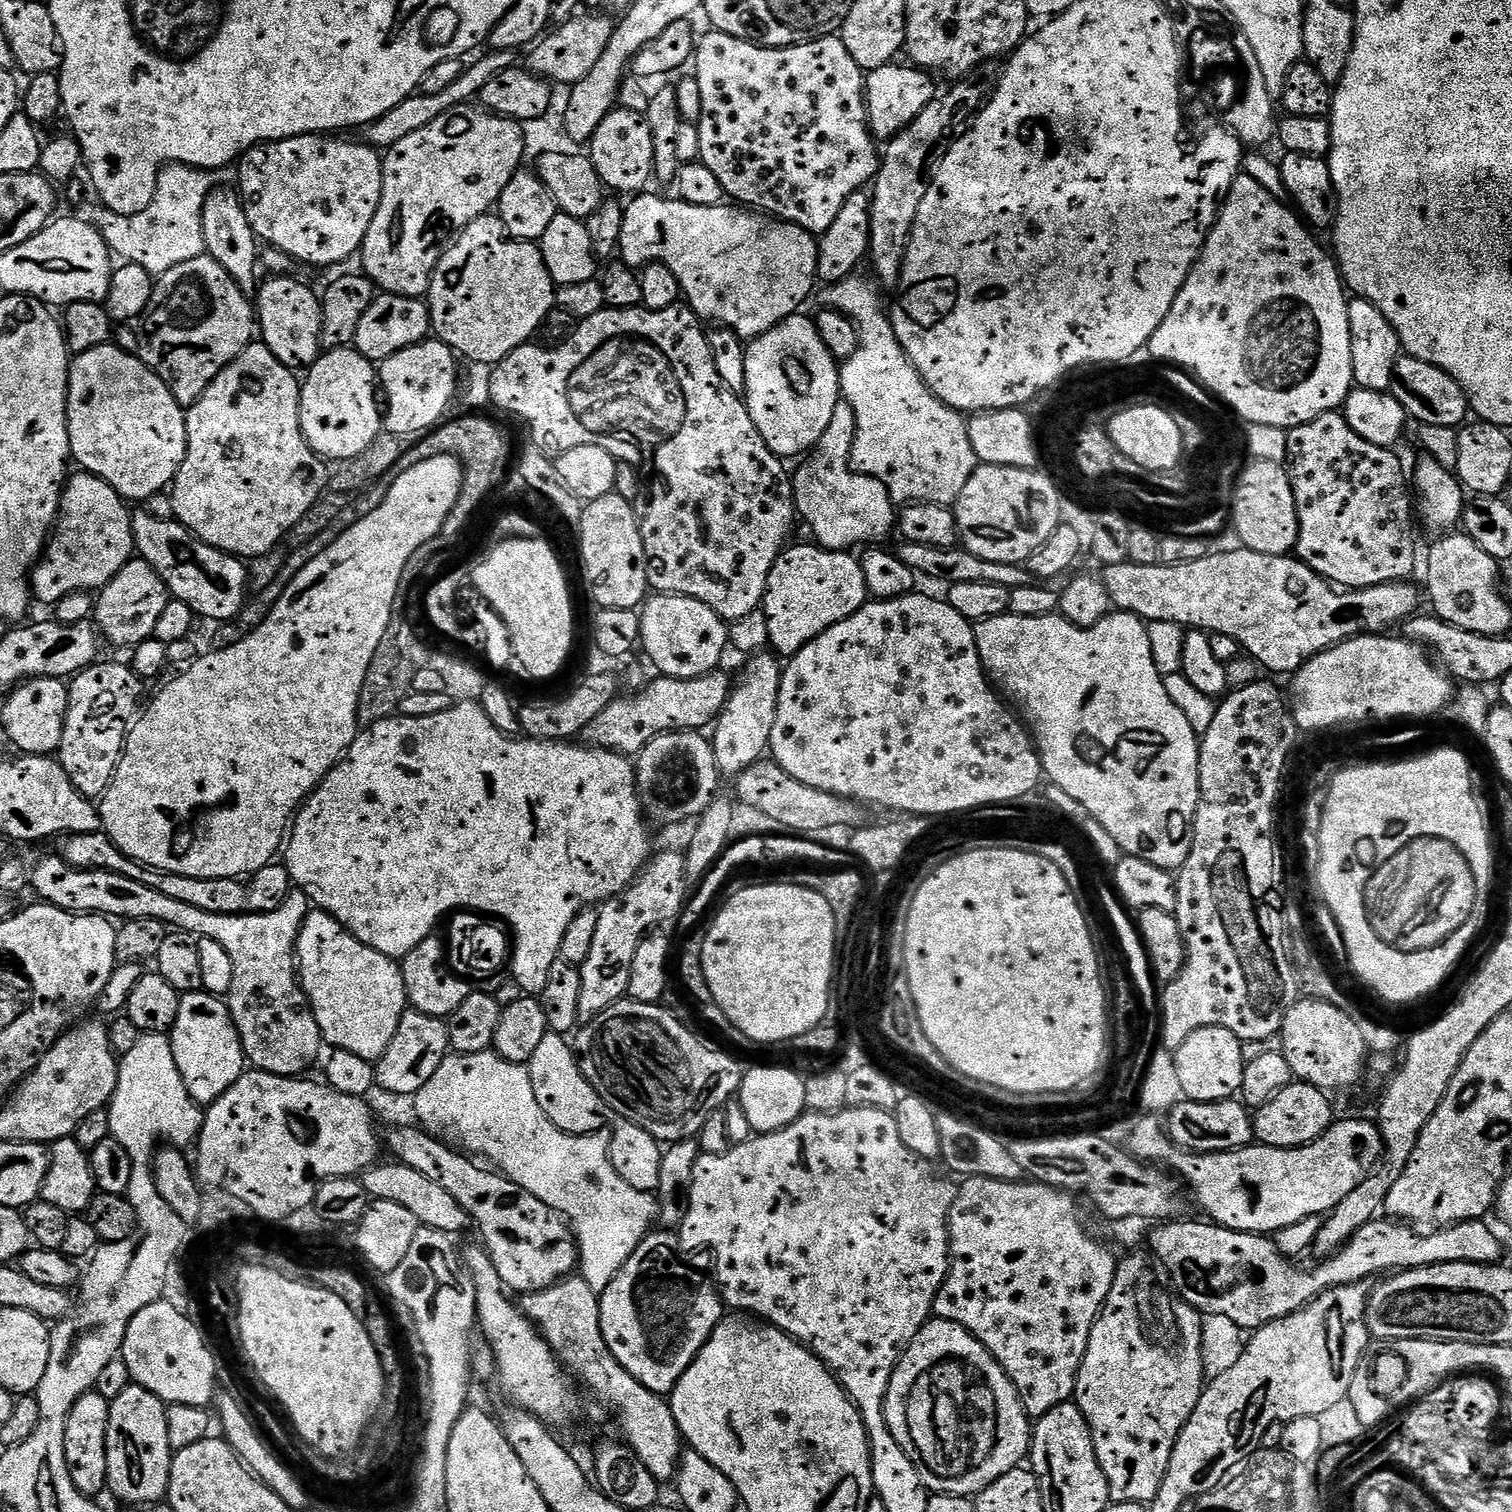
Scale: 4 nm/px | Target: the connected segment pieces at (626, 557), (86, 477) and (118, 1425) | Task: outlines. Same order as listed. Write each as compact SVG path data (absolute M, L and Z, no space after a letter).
M615 494L589 500L580 515L580 564L584 567L584 588L590 599L600 608L639 609L649 595L648 563L644 557L644 543L640 533L640 522L633 501Z
M83 470L77 473L69 475L64 485L54 531L43 557L30 573L33 597L48 606L54 606L71 592L104 588L134 559L136 552L132 512L124 497L94 473Z
M129 1383L122 1394L110 1402L110 1422L106 1430L107 1491L113 1492L124 1504L149 1504L155 1506L167 1497L170 1482L170 1466L173 1458L170 1434L166 1430L166 1405L150 1390L140 1384Z

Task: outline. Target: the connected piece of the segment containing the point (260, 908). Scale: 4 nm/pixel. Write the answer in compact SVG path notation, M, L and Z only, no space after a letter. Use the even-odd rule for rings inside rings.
M102 830L99 832L67 833L57 837L55 851L74 868L85 871L102 869L107 872L118 873L132 881L141 882L158 890L168 898L175 898L188 906L197 906L207 913L228 915L247 915L249 912L272 913L285 901L292 891L291 876L288 869L280 862L268 864L256 872L248 881L241 879L200 879L186 878L185 875L170 874L156 866L146 866L123 855L112 840Z

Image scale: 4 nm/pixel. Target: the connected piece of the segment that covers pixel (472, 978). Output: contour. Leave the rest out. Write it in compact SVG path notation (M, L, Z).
M460 910L448 922L446 957L452 975L467 980L469 985L477 987L496 976L501 976L503 980L509 979L514 944L510 939L510 929L503 919L481 914L476 910Z

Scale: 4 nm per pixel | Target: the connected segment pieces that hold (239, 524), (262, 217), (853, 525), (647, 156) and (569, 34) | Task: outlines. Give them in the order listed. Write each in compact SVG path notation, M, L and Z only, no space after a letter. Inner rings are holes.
M253 342L245 348L241 356L234 358L234 362L230 362L221 370L218 378L214 378L214 382L210 382L208 389L200 395L198 402L194 402L187 409L186 430L188 431L188 449L186 450L186 458L178 470L176 479L170 485L173 514L175 519L186 525L199 540L203 540L205 544L214 546L218 550L228 552L231 556L251 558L266 554L275 549L287 537L288 532L291 531L298 520L303 516L309 515L315 509L312 507L315 506L316 499L323 494L324 488L326 492L326 489L329 487L329 465L309 446L302 434L302 426L300 425L301 381L298 379L298 376L296 380L296 376L297 373L293 369L287 368L281 360L274 358L274 354L265 344L262 342Z
M317 134L314 136L291 136L285 140L273 140L266 144L257 144L249 152L245 152L238 161L238 191L243 197L246 217L248 217L253 232L265 245L277 248L279 252L285 252L293 261L304 264L317 264L324 268L327 264L340 264L343 260L355 257L364 246L366 230L370 230L370 222L374 222L374 214L380 205L382 198L382 182L384 181L384 165L382 156L375 147L367 143L355 144L352 140L339 140L336 134Z
M841 398L833 417L809 456L793 473L792 495L796 511L808 523L811 539L829 552L856 550L859 544L876 546L895 531L898 508L882 482L864 476L851 466L852 445L857 434L857 418L848 400Z
M617 107L594 130L590 141L590 159L598 170L600 180L609 189L616 192L636 194L651 181L654 176L654 138L650 134L650 122L642 112L631 112Z
M577 14L571 20L563 21L556 26L560 28L553 27L527 53L529 54L526 61L527 67L553 85L577 84L582 78L586 78L586 74L590 74L590 70L594 70L598 58L602 58L602 50L606 50L606 42L610 42L614 24L613 21L608 20L611 19L604 14Z

